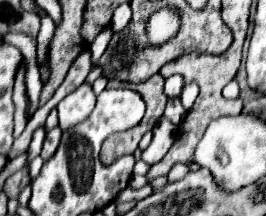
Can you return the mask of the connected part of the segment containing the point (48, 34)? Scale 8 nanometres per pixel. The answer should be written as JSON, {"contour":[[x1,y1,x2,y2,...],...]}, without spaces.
{"contour":[[42,16,42,26,40,26,40,34,38,34,38,50,36,50,36,60,38,60,38,68,40,68,40,80,42,84,46,84,48,80,48,64,46,64,46,54,48,54,48,44,52,42,54,36,54,22,50,20,50,16]]}

